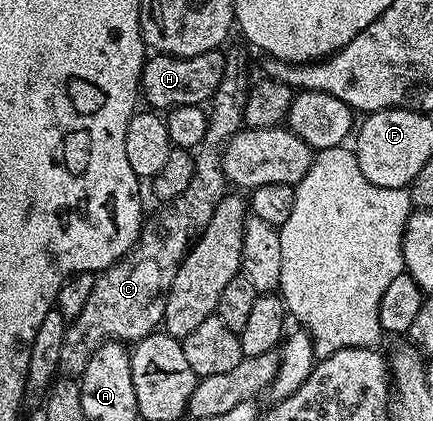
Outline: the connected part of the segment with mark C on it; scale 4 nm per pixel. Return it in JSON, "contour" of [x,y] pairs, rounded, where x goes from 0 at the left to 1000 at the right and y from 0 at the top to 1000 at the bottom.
{"contour":[[[540,102],[513,126],[499,216],[480,242],[483,290],[446,371],[450,406],[436,439],[427,456],[376,485],[356,511],[344,508],[326,537],[314,580],[270,625],[219,656],[215,686],[189,739],[155,770],[148,789],[139,869],[150,884],[192,881],[208,848],[245,812],[312,819],[376,770],[383,705],[416,622],[476,534],[485,534],[494,496],[527,458],[510,373],[529,333],[561,309],[568,230],[582,200],[582,183],[573,178],[575,114],[566,105]]]}

